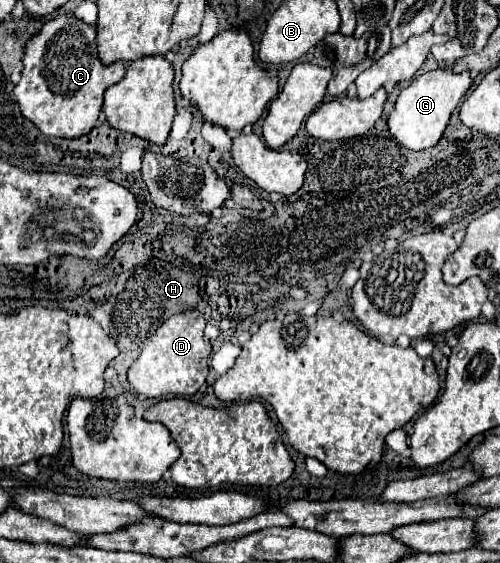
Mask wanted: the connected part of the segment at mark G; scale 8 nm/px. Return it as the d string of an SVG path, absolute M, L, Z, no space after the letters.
M431 70L421 76L417 76L397 98L393 112L387 116L387 130L389 134L399 140L409 150L429 150L433 148L441 136L443 130L451 118L451 112L457 108L459 100L467 94L471 88L471 76L469 72L453 74L451 70Z

